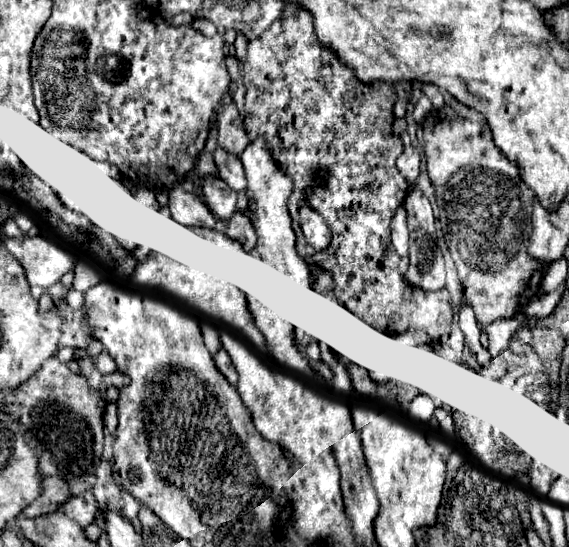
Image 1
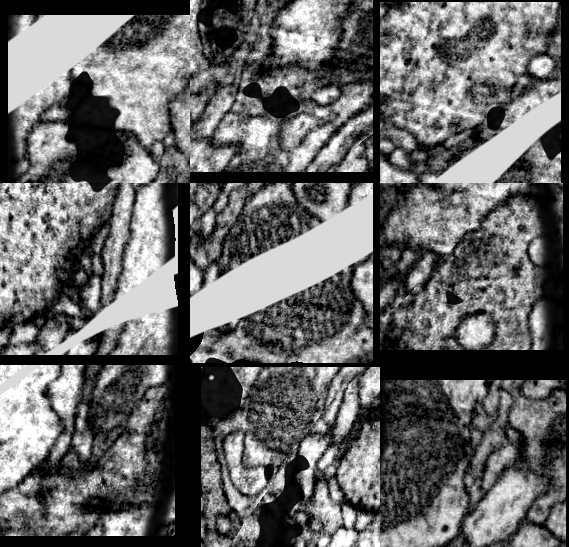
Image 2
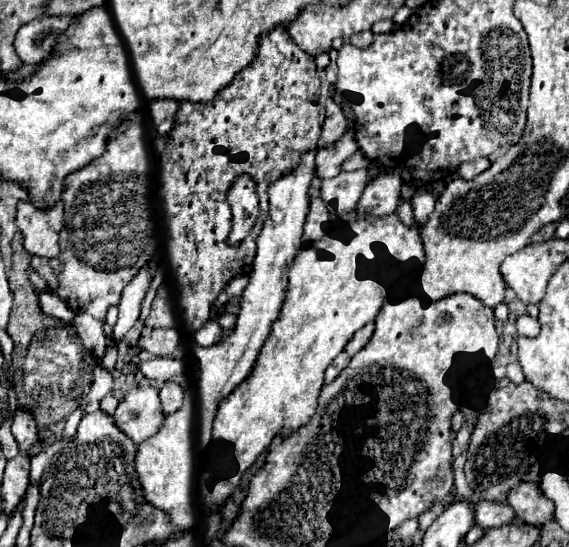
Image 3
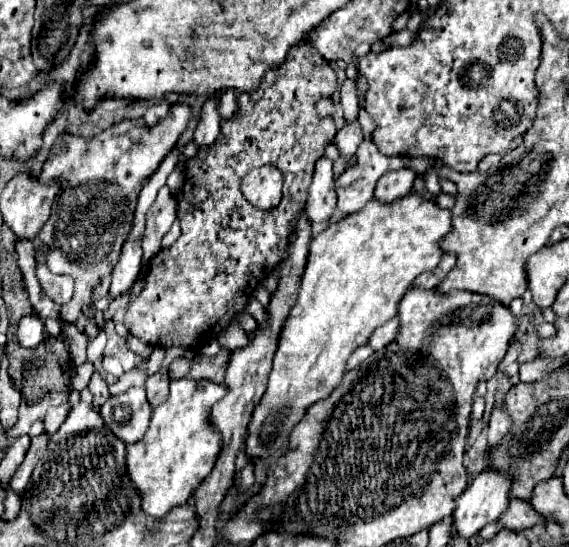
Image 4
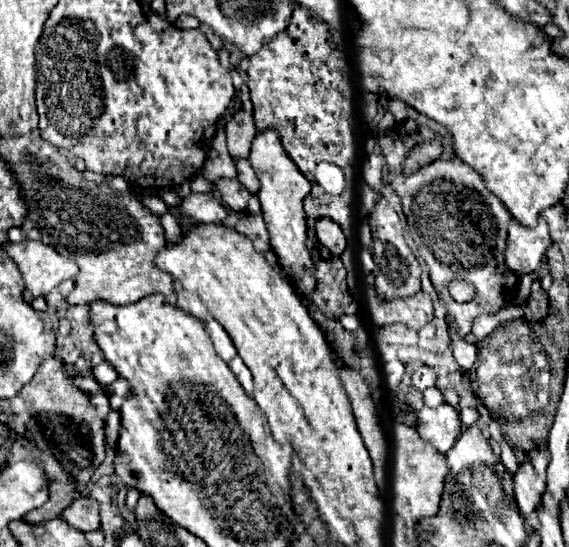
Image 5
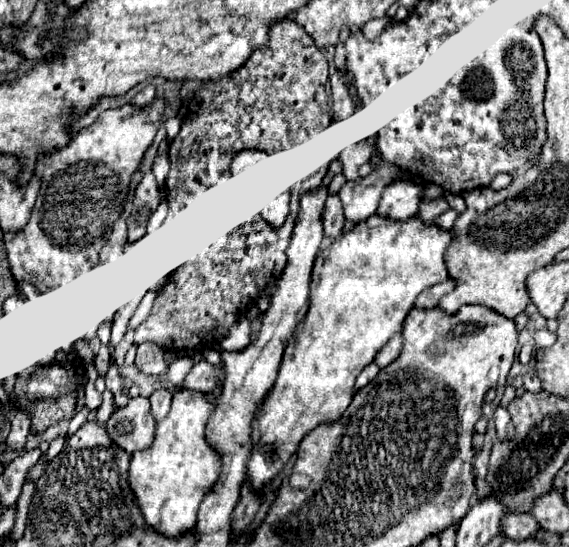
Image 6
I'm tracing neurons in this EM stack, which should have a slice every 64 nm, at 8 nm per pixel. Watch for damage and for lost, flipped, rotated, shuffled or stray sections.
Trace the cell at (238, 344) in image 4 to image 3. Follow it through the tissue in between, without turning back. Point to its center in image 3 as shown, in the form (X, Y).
(208, 337)

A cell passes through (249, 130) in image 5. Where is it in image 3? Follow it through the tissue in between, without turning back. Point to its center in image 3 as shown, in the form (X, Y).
(336, 123)

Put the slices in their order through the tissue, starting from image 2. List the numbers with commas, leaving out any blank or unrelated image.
2, 4, 6, 3, 1, 5

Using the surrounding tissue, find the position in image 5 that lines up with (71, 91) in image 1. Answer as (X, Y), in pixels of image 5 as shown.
(77, 88)

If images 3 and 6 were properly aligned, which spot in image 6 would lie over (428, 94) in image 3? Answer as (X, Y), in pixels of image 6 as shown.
(447, 105)

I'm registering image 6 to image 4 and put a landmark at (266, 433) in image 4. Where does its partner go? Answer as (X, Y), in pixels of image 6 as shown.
(274, 445)

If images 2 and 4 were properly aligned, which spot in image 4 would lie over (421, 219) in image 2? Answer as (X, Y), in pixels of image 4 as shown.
(238, 57)

